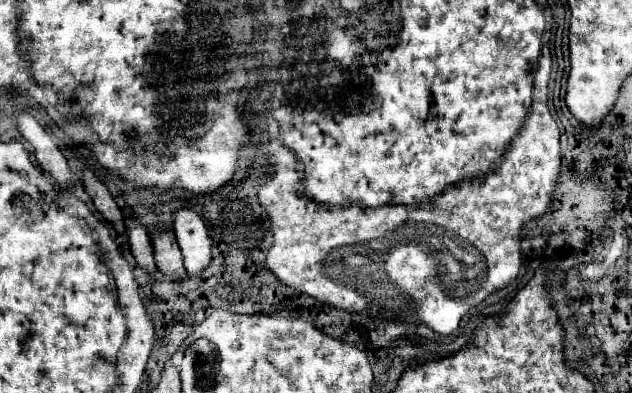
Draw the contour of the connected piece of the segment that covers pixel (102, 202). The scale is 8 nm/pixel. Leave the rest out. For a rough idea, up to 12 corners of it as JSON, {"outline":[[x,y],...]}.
{"outline":[[93,172],[81,174],[85,192],[117,232],[125,232],[123,214]]}

